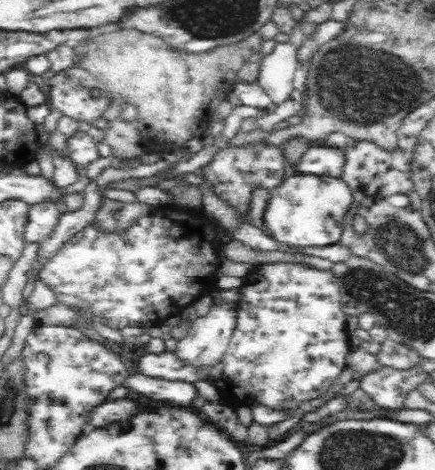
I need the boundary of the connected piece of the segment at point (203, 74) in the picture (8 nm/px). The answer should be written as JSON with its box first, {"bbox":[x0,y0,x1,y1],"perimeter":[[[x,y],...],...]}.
{"bbox":[74,28,253,151],"perimeter":[[[138,28],[119,29],[116,33],[104,33],[84,39],[74,45],[74,62],[77,68],[84,69],[101,84],[109,106],[136,107],[135,128],[139,131],[145,151],[182,151],[190,139],[207,143],[205,132],[209,117],[212,117],[212,101],[216,97],[229,97],[232,85],[237,85],[236,74],[253,55],[245,40],[227,48],[213,49],[201,54],[175,49],[164,38],[146,33]]]}

